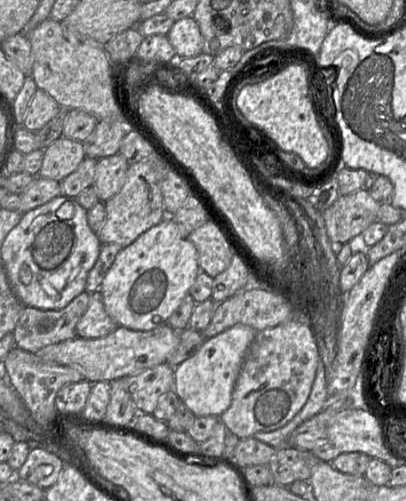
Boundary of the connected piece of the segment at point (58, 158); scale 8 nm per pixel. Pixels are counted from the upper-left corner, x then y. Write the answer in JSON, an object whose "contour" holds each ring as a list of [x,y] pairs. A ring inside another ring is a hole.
{"contour":[[[62,136],[43,150],[39,176],[62,181],[78,168],[84,158],[83,143]]]}

